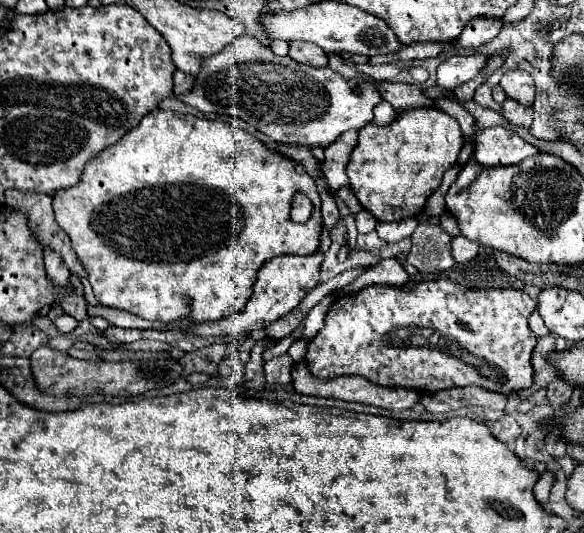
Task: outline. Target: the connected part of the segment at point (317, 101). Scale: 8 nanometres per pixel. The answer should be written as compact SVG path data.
M252 36L236 38L232 44L228 44L222 52L212 54L202 62L200 74L196 76L194 86L176 96L178 100L186 102L188 106L200 110L200 112L218 112L218 114L230 114L238 116L244 122L252 124L256 130L272 138L274 142L284 144L298 144L298 146L320 146L326 148L332 144L342 132L354 128L360 130L374 118L374 106L382 102L382 94L376 86L374 78L344 78L342 74L334 72L332 68L310 68L304 64L298 64L290 56L276 56L268 46L264 46L260 40Z

